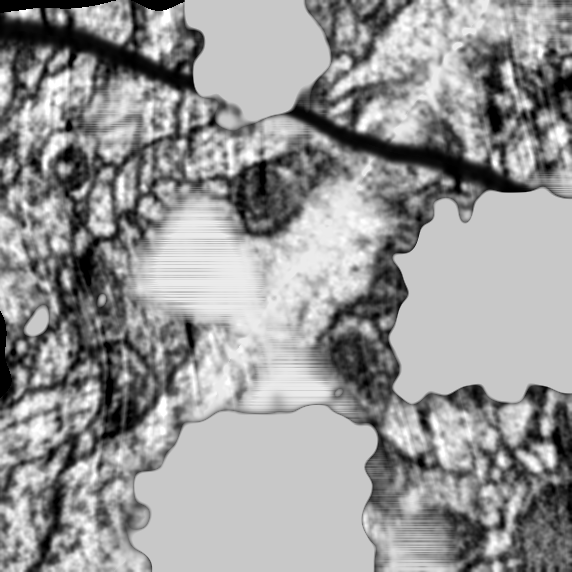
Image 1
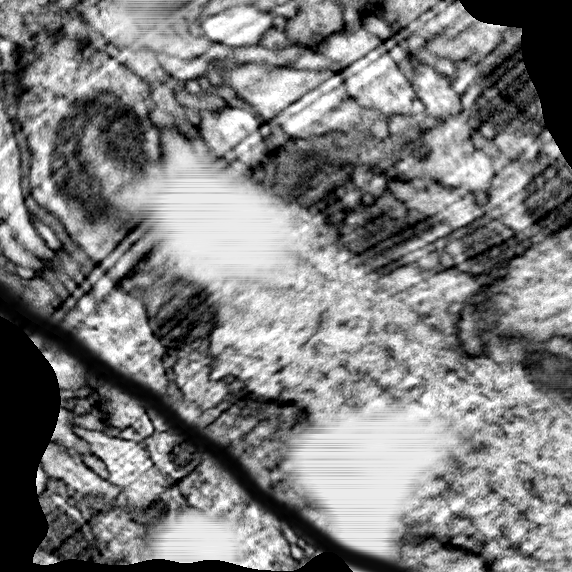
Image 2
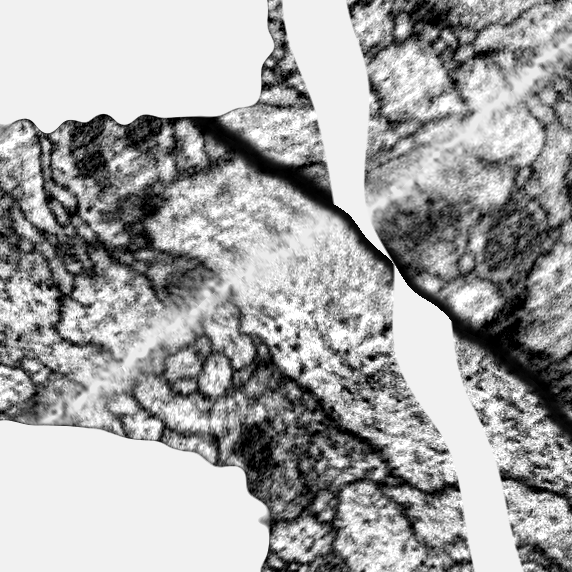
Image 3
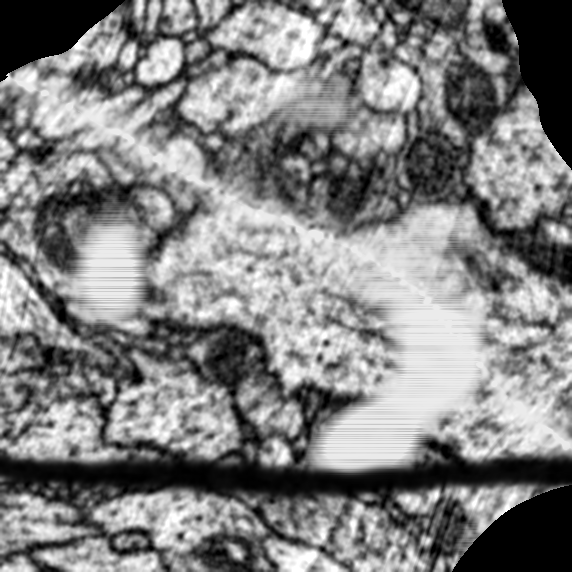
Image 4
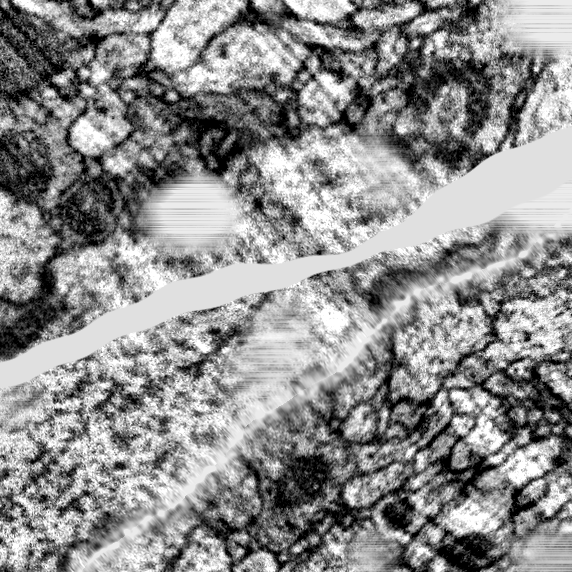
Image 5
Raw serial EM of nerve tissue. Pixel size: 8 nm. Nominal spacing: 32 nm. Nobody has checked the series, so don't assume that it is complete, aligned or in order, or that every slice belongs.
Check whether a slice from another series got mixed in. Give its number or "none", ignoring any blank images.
none

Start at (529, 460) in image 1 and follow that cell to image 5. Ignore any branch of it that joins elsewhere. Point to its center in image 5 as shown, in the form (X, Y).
(102, 127)

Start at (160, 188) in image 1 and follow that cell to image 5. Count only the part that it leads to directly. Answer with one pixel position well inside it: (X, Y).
(414, 416)

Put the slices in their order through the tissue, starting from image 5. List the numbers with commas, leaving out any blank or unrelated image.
5, 4, 3, 2, 1

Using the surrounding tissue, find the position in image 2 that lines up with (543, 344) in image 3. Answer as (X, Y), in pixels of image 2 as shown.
(526, 325)

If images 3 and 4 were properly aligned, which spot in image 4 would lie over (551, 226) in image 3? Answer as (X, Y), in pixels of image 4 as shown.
(457, 146)

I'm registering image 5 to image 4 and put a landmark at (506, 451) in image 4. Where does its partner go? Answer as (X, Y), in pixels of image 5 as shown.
(153, 495)

